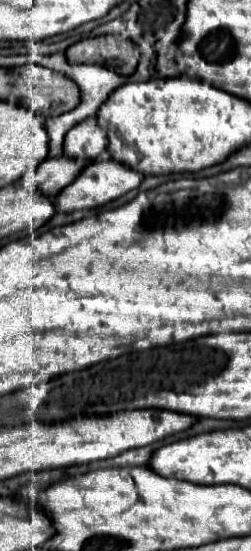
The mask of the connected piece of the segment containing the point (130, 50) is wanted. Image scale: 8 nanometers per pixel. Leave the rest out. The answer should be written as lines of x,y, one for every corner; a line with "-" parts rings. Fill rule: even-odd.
112,36
80,40
68,48
66,56
72,64
102,64
110,70
114,68
122,76
134,74
140,60
138,46
132,40
116,40

